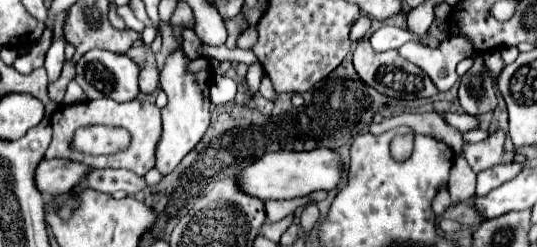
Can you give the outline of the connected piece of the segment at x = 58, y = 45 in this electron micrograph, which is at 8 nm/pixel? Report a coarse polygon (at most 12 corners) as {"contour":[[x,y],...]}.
{"contour":[[61,33],[47,51],[45,69],[55,81],[65,63],[67,39]]}

